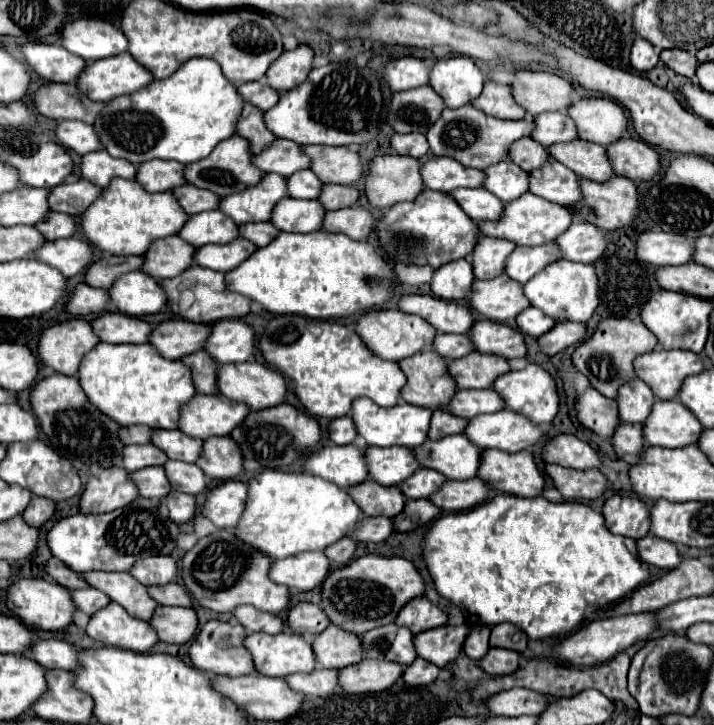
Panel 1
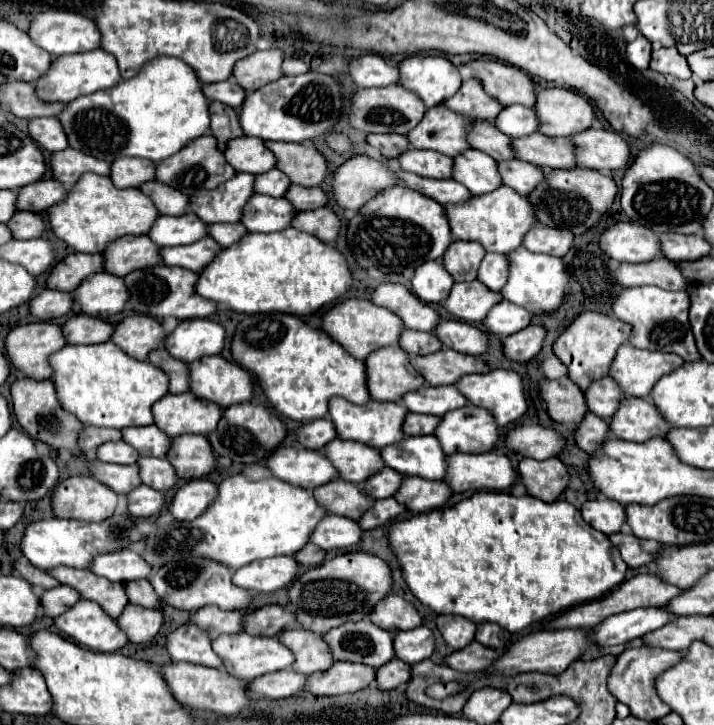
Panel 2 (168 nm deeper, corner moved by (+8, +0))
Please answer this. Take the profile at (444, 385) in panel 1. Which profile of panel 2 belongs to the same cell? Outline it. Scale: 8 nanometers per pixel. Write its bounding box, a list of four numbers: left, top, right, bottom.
[364,345,426,401]

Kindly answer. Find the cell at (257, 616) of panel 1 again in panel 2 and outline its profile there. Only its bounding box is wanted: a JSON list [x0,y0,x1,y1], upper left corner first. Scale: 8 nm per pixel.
[190,605,242,637]

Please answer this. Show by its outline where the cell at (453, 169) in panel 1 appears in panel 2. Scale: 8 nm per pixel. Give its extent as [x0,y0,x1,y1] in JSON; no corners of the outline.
[396,149,452,179]

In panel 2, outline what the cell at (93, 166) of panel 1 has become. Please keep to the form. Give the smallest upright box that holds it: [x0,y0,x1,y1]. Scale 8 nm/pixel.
[50,149,110,189]

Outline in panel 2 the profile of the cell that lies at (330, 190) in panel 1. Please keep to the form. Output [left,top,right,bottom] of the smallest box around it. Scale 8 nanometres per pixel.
[284,185,328,211]

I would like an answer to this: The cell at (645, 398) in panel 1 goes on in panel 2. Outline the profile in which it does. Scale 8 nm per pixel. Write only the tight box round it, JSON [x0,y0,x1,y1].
[584,377,622,419]

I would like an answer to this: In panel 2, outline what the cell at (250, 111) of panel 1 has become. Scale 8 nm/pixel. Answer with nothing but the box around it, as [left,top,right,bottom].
[208,101,244,151]

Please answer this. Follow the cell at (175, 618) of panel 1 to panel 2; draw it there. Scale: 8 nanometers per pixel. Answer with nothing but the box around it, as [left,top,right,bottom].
[116,605,162,643]

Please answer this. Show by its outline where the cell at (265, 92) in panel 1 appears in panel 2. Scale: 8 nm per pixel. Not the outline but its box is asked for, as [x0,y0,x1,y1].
[202,79,246,109]

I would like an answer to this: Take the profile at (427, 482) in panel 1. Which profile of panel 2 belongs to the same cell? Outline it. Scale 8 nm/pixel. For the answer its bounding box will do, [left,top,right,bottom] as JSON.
[360,467,404,499]

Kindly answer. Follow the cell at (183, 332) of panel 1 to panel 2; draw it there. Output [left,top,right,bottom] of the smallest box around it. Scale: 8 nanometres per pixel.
[110,315,166,361]

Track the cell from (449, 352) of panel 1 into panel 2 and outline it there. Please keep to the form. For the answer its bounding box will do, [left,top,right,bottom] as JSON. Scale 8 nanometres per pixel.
[398,329,442,357]

